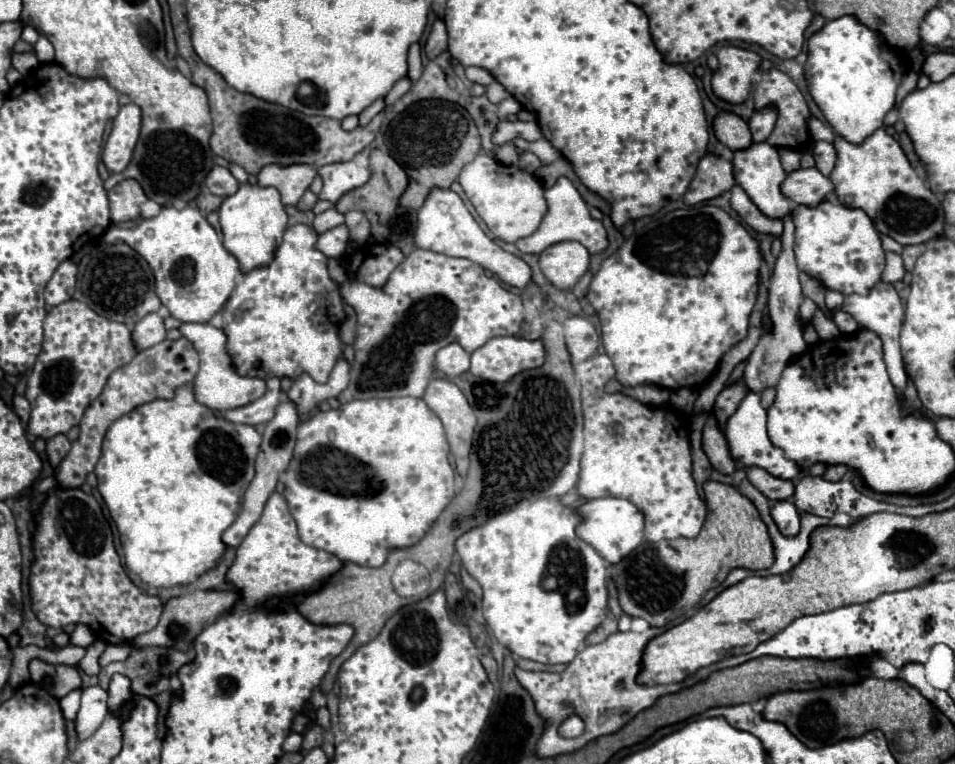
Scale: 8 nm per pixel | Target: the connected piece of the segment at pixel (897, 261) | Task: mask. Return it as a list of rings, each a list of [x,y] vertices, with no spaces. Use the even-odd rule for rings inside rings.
[[[887,252],[887,264],[885,264],[885,270],[883,270],[883,276],[881,280],[883,282],[899,282],[905,274],[905,268],[903,268],[903,260],[899,254],[893,254],[893,252]]]

